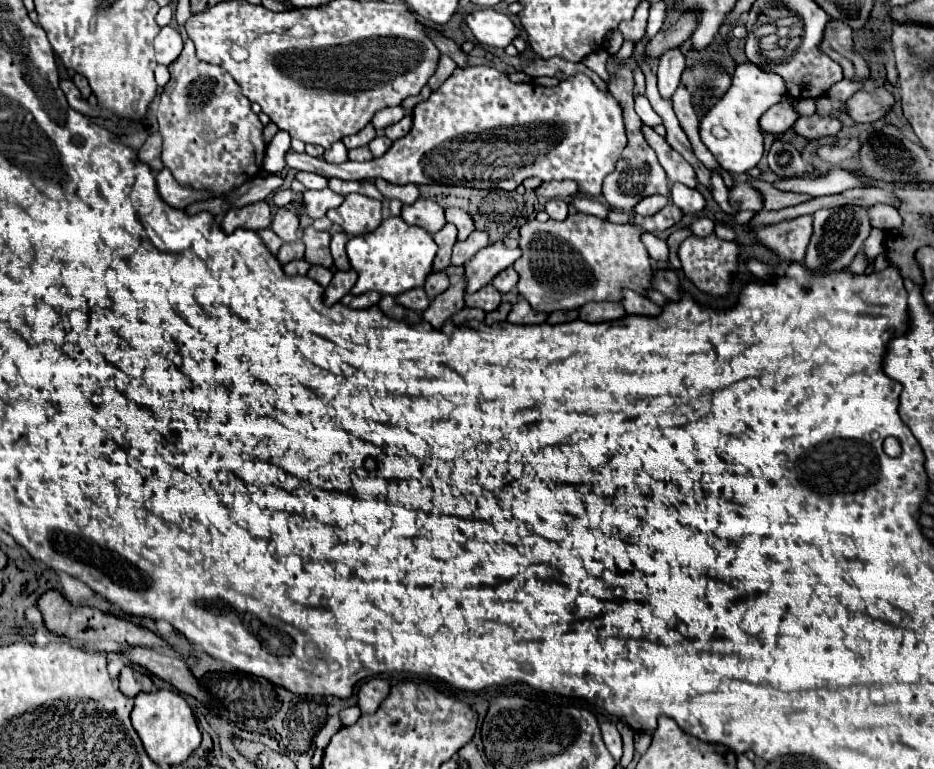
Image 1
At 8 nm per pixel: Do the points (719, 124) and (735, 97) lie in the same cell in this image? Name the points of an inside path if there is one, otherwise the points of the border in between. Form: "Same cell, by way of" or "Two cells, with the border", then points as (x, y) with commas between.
Same cell, by way of (715, 119)

